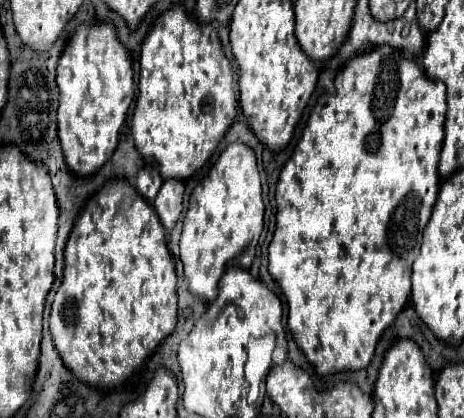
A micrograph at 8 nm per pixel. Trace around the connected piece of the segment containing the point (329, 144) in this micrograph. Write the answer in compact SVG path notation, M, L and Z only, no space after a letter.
M383 45L381 49L373 49L363 53L361 57L353 57L345 65L345 69L335 77L335 93L327 99L319 99L319 103L311 109L311 117L303 131L303 137L295 149L295 155L285 163L279 183L277 183L277 225L273 233L273 241L269 243L269 273L279 283L287 305L289 305L289 329L305 353L307 361L315 367L321 377L329 377L337 371L359 371L367 367L373 359L375 345L381 333L395 321L411 295L411 265L421 247L423 229L431 217L431 209L435 205L439 193L439 151L443 143L443 121L445 121L445 85L425 77L423 69L417 67L415 61L405 59L395 49Z

